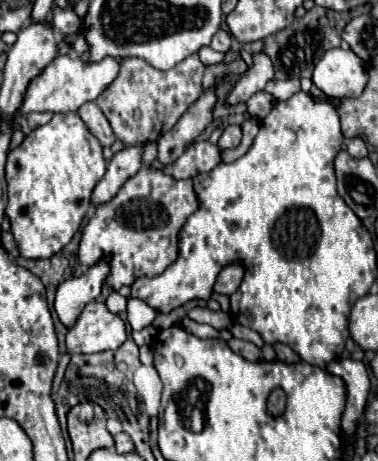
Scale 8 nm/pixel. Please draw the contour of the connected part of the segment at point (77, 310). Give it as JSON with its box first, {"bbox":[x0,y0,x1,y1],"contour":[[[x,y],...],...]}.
{"bbox":[55,254,111,328],"contour":[[[111,254],[103,256],[99,262],[89,266],[83,276],[65,280],[57,288],[55,312],[67,328],[73,326],[77,316],[81,314],[81,310],[101,294],[101,288],[103,288],[107,276],[111,274],[109,262],[111,262]]]}

